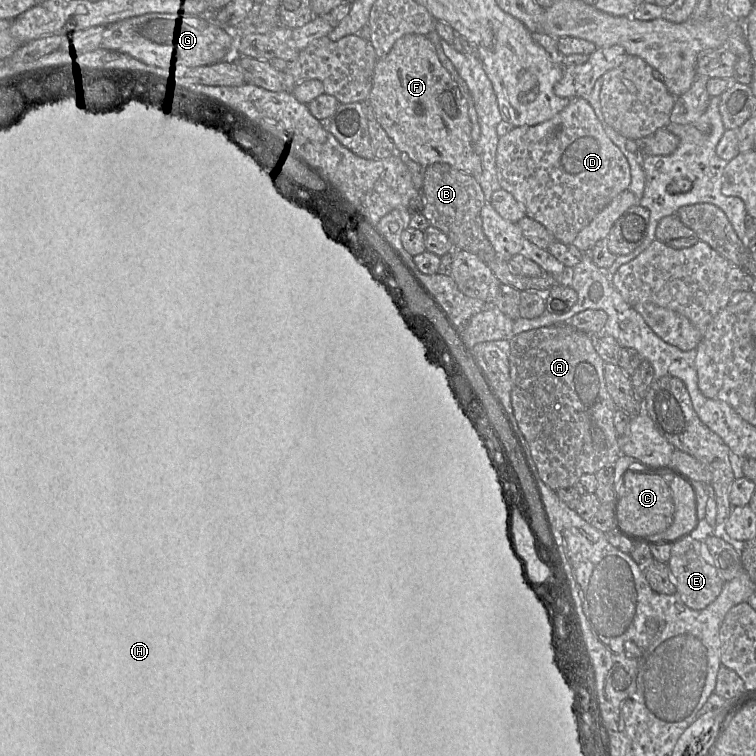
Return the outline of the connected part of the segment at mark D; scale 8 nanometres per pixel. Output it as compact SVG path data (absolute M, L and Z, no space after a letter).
M584 98L572 99L568 106L553 118L534 126L513 127L507 134L499 137L496 154L497 178L502 189L511 193L523 205L526 216L541 223L555 239L565 244L573 244L578 233L586 227L617 195L628 190L631 183L631 172L627 158L609 139L590 103Z

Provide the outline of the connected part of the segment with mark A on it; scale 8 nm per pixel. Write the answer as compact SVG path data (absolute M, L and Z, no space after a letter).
M566 322L525 331L509 341L513 412L540 478L556 492L574 487L585 474L596 474L603 467L614 467L622 455L614 426L617 406L606 388L605 362L595 349L594 337Z

